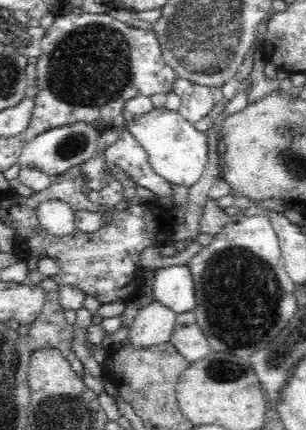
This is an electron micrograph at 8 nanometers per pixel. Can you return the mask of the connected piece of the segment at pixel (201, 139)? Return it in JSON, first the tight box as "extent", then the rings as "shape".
{"extent":[126,108,209,188],"shape":[[[154,108],[149,114],[143,115],[142,117],[135,117],[133,123],[126,123],[126,127],[130,135],[133,135],[137,139],[137,142],[141,144],[141,147],[147,152],[153,171],[157,172],[157,175],[163,176],[169,183],[191,188],[194,183],[197,183],[201,179],[201,175],[204,175],[205,165],[209,161],[208,133],[205,131],[197,131],[194,125],[189,120],[185,120],[179,112],[164,108]]]}

